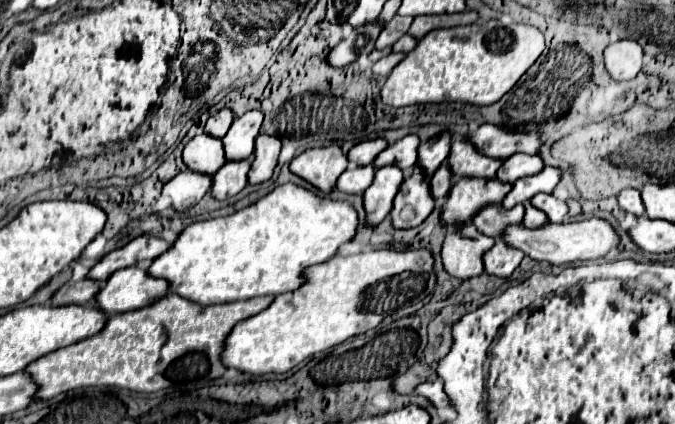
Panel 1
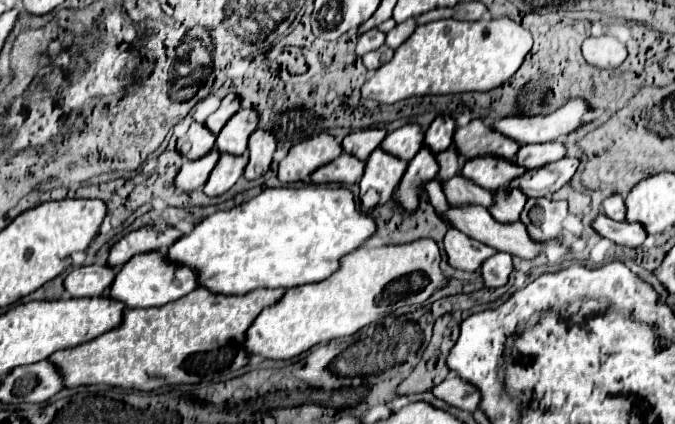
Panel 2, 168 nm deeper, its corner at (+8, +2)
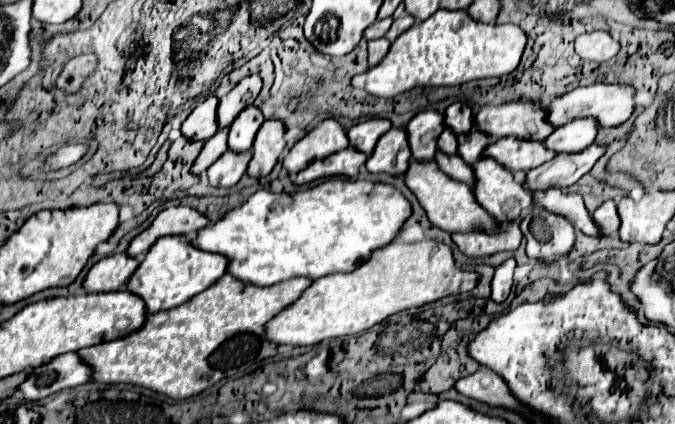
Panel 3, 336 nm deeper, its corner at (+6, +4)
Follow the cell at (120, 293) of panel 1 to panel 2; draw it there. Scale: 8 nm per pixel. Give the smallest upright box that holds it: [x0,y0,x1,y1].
[110,252,198,308]

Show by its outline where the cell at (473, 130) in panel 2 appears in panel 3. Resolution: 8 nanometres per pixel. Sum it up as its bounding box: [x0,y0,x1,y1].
[474,102,554,140]

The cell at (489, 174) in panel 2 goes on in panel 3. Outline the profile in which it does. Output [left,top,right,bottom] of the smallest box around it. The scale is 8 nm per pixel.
[482,138,556,172]

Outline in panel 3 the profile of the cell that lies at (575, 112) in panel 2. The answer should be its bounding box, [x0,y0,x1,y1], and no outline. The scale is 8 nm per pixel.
[546,84,634,128]

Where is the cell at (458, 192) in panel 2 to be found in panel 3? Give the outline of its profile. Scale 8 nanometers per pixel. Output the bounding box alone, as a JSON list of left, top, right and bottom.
[436,152,476,188]

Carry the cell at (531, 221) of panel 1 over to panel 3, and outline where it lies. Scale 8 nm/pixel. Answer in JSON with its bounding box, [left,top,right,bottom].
[474,158,532,224]

